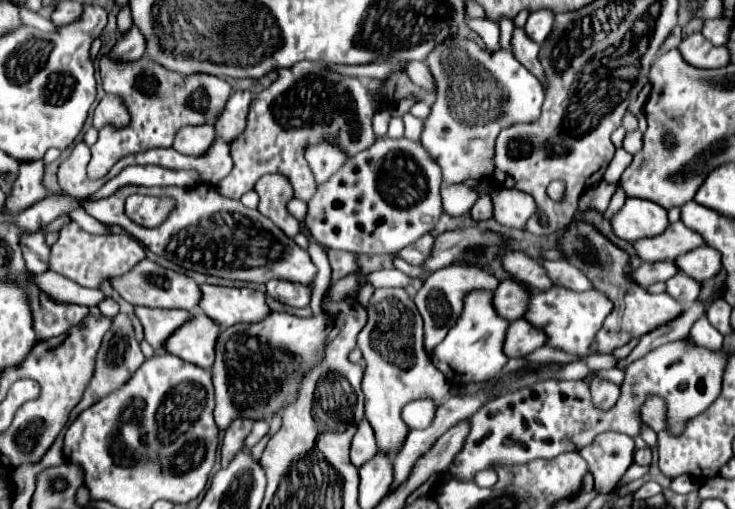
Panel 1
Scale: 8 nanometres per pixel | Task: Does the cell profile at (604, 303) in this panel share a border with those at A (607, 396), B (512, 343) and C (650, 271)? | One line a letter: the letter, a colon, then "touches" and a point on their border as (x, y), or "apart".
A: apart
B: touches (537, 328)
C: apart

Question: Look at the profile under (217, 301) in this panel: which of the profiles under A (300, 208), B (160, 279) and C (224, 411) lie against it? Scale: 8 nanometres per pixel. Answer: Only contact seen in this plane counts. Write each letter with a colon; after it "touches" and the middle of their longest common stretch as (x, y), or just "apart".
A: apart
B: touches (199, 297)
C: touches (246, 322)

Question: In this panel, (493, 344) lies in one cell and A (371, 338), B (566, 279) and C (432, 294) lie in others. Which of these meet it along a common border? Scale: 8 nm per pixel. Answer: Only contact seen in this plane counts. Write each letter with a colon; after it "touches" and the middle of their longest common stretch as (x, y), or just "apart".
A: touches (440, 371)
B: apart
C: touches (459, 317)

